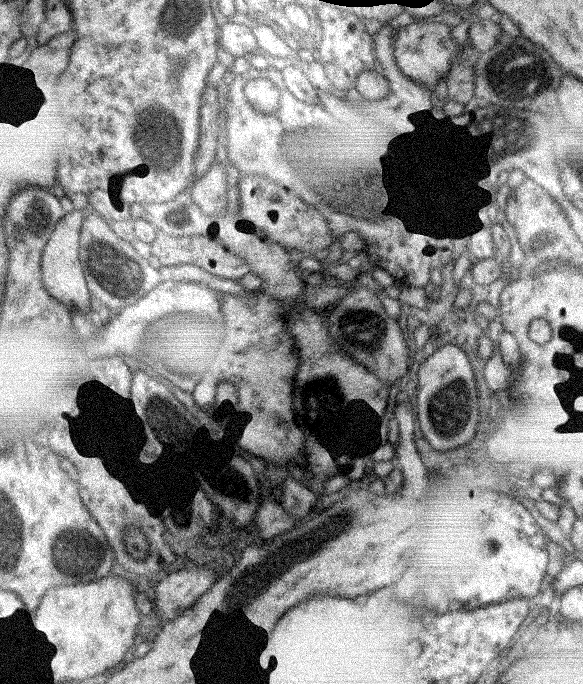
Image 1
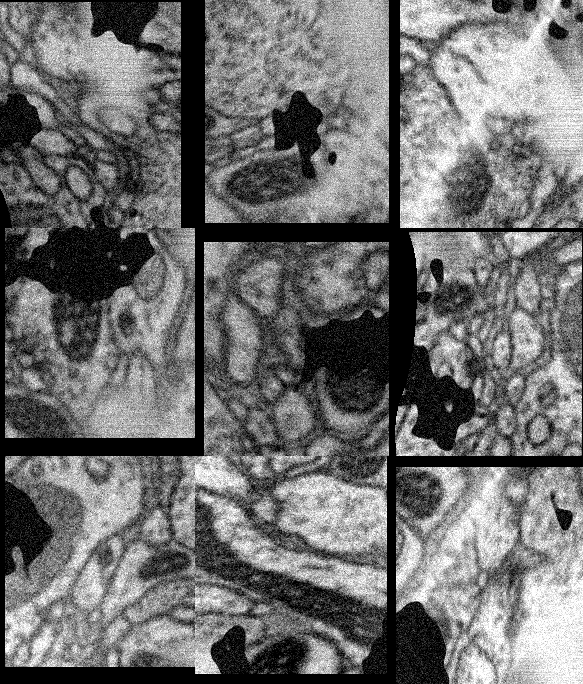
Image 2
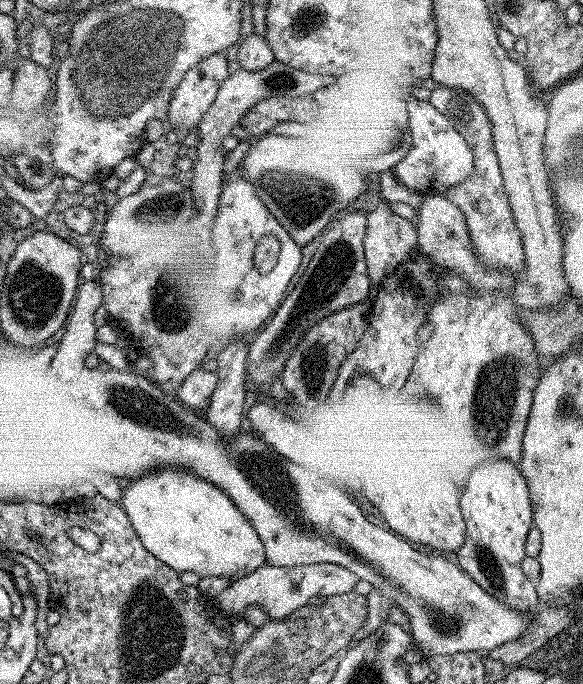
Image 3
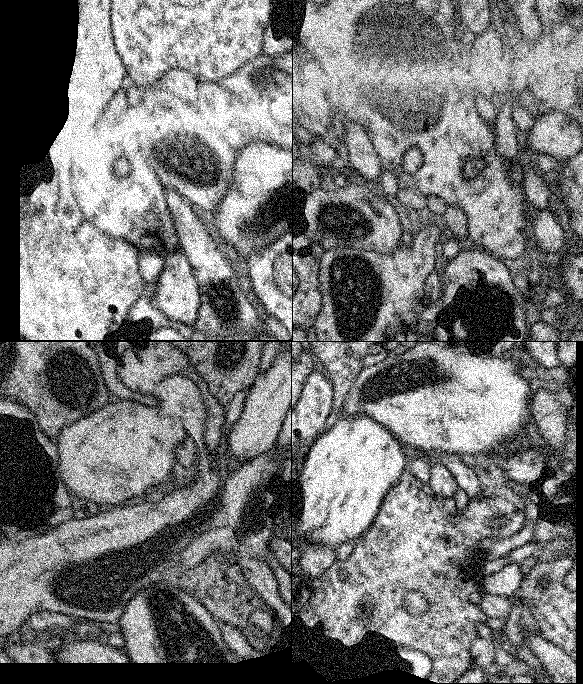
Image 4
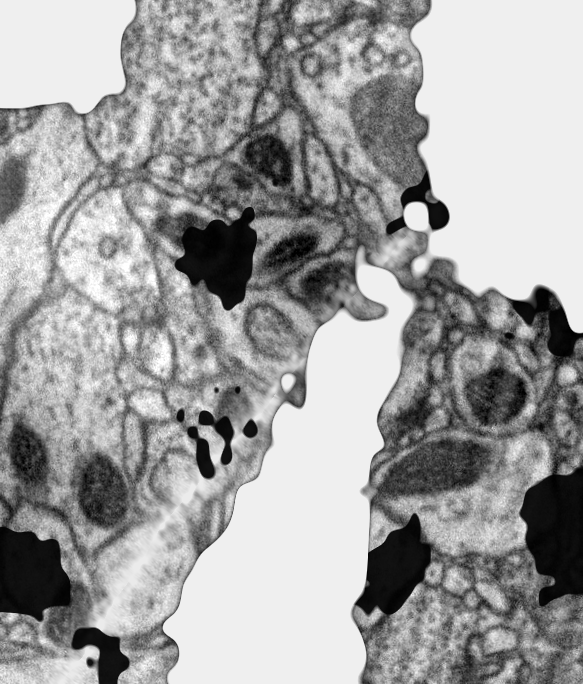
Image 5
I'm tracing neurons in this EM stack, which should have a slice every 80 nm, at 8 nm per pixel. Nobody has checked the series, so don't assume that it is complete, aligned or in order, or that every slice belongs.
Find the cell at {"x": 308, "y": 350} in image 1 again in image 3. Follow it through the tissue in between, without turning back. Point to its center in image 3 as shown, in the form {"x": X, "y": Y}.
{"x": 163, "y": 293}

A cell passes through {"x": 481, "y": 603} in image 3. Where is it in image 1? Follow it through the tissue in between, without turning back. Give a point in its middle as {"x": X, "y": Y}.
{"x": 363, "y": 545}

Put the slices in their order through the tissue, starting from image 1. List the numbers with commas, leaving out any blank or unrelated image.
1, 3, 2, 4, 5

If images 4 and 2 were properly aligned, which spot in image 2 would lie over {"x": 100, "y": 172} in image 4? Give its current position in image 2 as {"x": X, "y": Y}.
{"x": 375, "y": 175}

